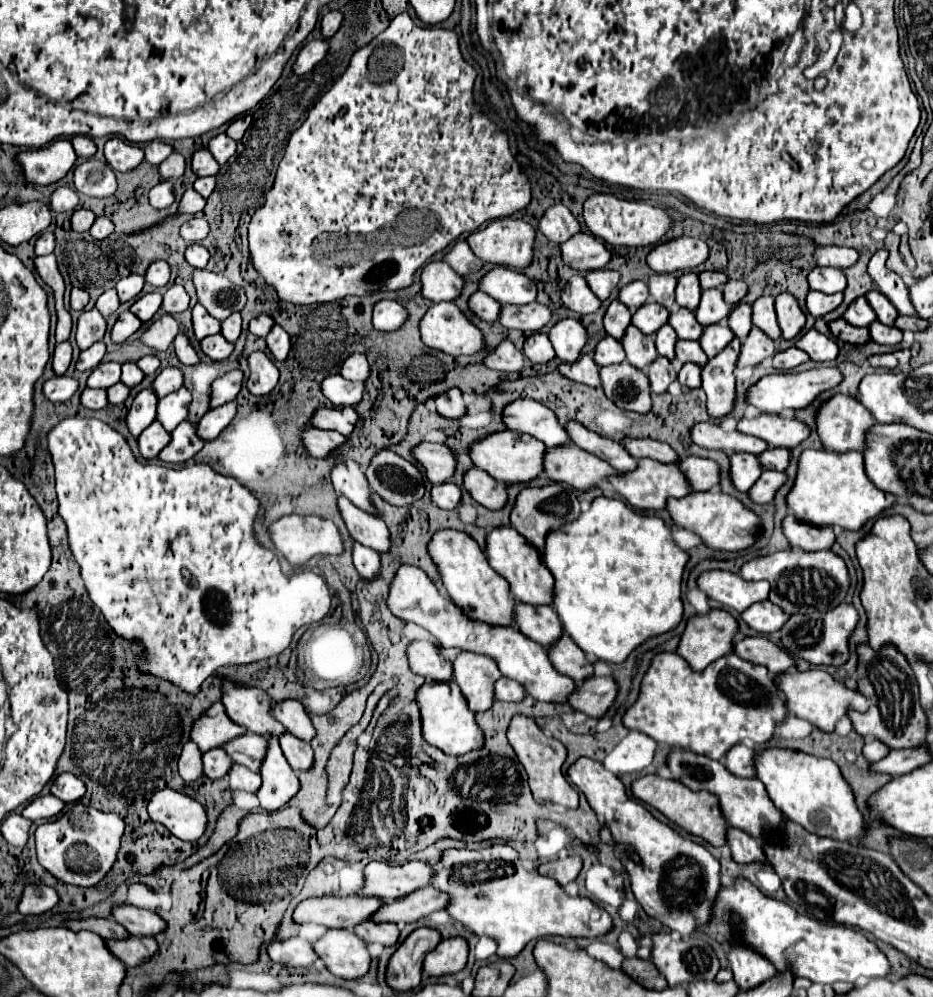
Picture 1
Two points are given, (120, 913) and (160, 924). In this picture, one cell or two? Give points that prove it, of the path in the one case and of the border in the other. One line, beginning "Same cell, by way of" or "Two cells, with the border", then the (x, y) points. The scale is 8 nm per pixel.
Same cell, by way of (140, 920)

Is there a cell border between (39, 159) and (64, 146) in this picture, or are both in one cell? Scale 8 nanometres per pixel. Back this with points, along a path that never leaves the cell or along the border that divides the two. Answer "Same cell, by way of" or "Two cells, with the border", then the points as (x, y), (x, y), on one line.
Same cell, by way of (53, 159)

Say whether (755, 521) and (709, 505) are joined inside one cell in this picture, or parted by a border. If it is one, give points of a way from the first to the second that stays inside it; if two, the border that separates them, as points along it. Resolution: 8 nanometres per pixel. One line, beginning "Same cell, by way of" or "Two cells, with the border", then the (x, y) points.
Same cell, by way of (729, 519)

